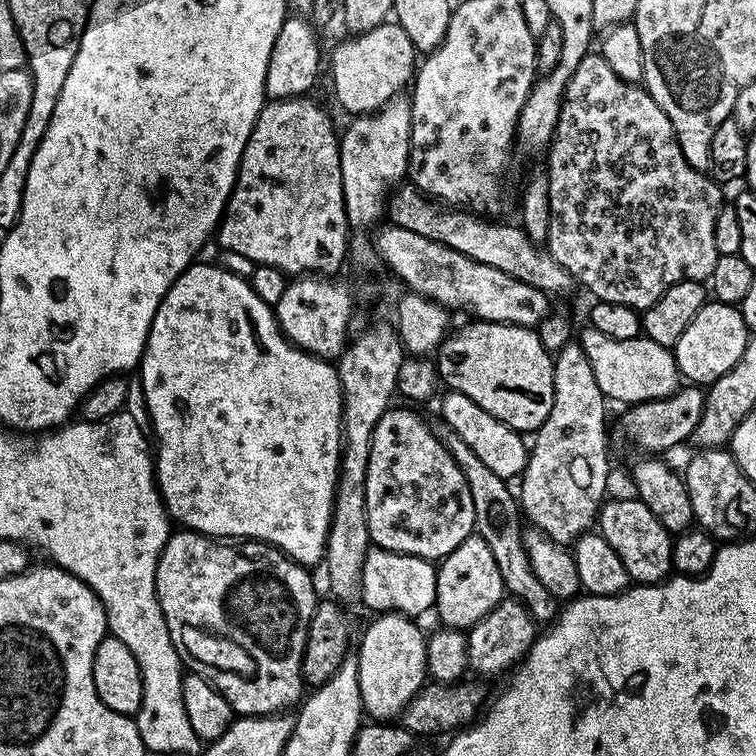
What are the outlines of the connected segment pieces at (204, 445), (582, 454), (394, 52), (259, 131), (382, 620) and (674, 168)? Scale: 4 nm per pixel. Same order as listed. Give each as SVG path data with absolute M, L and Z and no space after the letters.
M193 263L191 268L179 276L170 286L170 290L162 298L162 302L158 306L158 310L152 319L152 325L148 331L148 341L144 347L144 356L138 365L138 375L141 378L142 390L145 392L145 402L148 407L149 418L152 419L154 440L160 445L154 448L154 463L156 466L156 486L160 490L160 496L164 500L164 507L168 510L168 515L173 521L176 520L177 525L183 526L185 529L193 532L201 532L203 536L211 536L213 538L239 538L244 542L259 542L261 544L271 544L273 548L279 548L280 551L287 554L289 560L296 561L301 566L309 566L308 564L319 565L324 559L324 547L328 541L328 528L332 524L332 507L336 501L336 483L338 482L338 474L340 473L340 450L342 447L342 425L344 422L344 395L340 389L339 371L329 361L320 360L316 356L311 356L309 352L303 352L301 348L296 347L285 338L282 330L276 321L276 313L273 305L262 302L262 298L258 298L258 294L254 294L251 283L243 276L236 276L233 272L227 272L224 267L212 264Z
M569 342L562 351L555 353L552 373L554 406L550 406L546 422L542 422L542 426L531 437L524 475L518 480L518 503L523 519L531 527L540 529L554 542L568 546L597 523L600 506L609 495L608 432L604 429L606 398L602 390L598 390L594 370L590 370L590 358L586 358L578 342Z
M385 22L369 32L349 35L346 39L332 52L332 88L337 102L352 112L348 114L377 112L413 83L418 53L402 26Z
M302 95L302 96L291 96L291 98L289 98L289 99L288 99L288 100L268 100L268 101L267 101L267 103L265 103L265 106L264 106L264 108L263 108L263 110L262 110L262 111L260 111L260 113L259 113L259 114L258 114L258 118L257 118L257 119L256 119L256 121L255 121L255 122L254 122L254 130L253 130L253 131L252 131L252 133L251 133L251 134L250 134L250 138L249 138L249 139L248 139L248 141L247 141L247 142L246 142L246 150L242 150L242 158L241 158L241 159L240 159L240 171L239 171L239 172L237 172L237 174L236 174L236 184L235 184L235 186L233 186L233 187L232 187L232 192L231 192L231 194L229 194L229 196L228 196L228 205L226 205L226 207L225 207L225 208L224 208L224 214L223 214L223 216L221 216L221 217L220 217L220 223L219 223L219 225L218 225L218 240L219 240L219 236L220 236L220 244L221 244L221 245L220 245L220 246L219 246L219 247L220 247L220 248L221 248L221 249L223 249L223 251L225 251L225 252L237 252L237 253L238 253L238 254L246 254L246 258L250 258L250 259L251 259L251 260L252 260L252 261L253 261L253 262L255 262L255 263L256 263L256 264L265 264L265 265L266 265L266 266L274 266L274 267L275 267L275 268L277 268L277 269L278 269L278 270L282 270L282 271L283 271L283 272L284 272L284 273L285 273L285 274L336 274L336 273L339 273L339 272L336 272L336 271L338 271L338 270L339 270L339 268L340 268L340 267L342 267L342 266L343 266L343 264L344 264L344 260L345 260L345 264L346 264L346 257L347 257L347 256L348 256L348 255L349 255L349 252L350 252L350 229L349 229L349 226L348 226L348 215L347 215L347 214L346 214L346 210L345 210L345 209L344 209L344 191L343 191L343 190L342 190L342 170L341 170L341 169L340 169L340 141L339 141L339 139L338 139L338 128L337 128L337 132L336 132L336 128L335 128L335 126L334 126L334 125L332 125L332 120L331 120L331 118L330 118L330 117L328 117L328 112L327 112L327 110L326 110L326 109L324 109L324 108L323 108L323 106L322 106L322 105L320 105L320 104L319 104L319 102L318 102L318 101L316 101L316 100L308 100L308 99L312 99L312 98L309 98L309 97L308 97L308 96L307 96L307 95Z
M380 614L360 640L360 689L365 713L373 721L388 722L416 697L426 683L428 646L415 619L404 614Z
M598 52L589 54L578 64L574 70L570 82L564 91L564 101L558 114L558 126L552 135L552 142L547 149L546 169L549 176L549 202L550 222L549 236L546 241L548 253L572 275L573 281L580 284L588 292L596 295L597 301L618 302L622 306L630 306L637 310L643 310L654 306L670 286L674 286L683 280L707 281L714 270L716 261L716 247L714 246L714 222L718 218L720 209L726 203L721 185L712 179L711 175L705 174L701 169L690 166L682 154L682 150L676 141L676 135L672 129L670 118L666 118L664 111L654 102L654 98L648 93L647 88L640 84L628 84L620 79L604 56Z

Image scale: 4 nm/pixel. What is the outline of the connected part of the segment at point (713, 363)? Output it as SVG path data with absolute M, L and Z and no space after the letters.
M709 302L698 310L694 322L686 326L682 338L678 338L674 355L681 377L696 386L713 384L726 370L730 370L742 358L742 350L748 345L749 330L739 307L734 304Z

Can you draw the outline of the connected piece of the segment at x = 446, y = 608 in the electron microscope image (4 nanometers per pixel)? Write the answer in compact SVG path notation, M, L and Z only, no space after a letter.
M471 535L457 548L439 561L436 570L436 603L434 612L440 615L440 624L446 628L467 630L473 628L498 602L505 599L502 574L498 570L498 562L494 562L494 554L490 554L490 546L478 535Z

